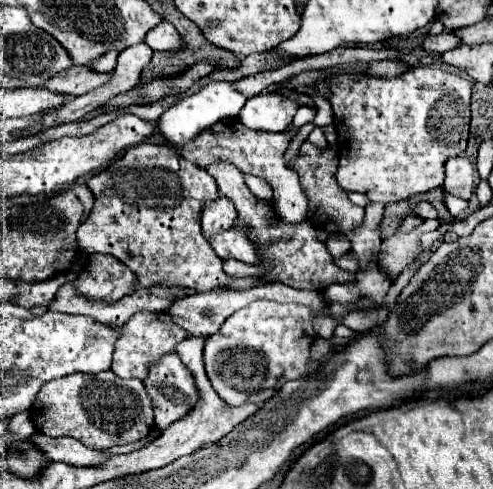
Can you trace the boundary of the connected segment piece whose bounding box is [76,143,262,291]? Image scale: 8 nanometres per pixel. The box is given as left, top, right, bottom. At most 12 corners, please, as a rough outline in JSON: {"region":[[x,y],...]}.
{"region":[[140,143],[88,179],[86,253],[136,289],[232,279],[200,229],[214,179]]}

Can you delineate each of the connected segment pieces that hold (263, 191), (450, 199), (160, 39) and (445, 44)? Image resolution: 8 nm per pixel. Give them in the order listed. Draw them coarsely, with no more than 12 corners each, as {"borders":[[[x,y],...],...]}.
{"borders":[[[245,175],[245,183],[259,199],[270,201],[271,186],[253,175]],[[444,191],[444,205],[452,217],[468,207],[468,201]],[[162,21],[146,35],[154,51],[176,51],[182,39],[174,25]],[[452,33],[426,35],[420,47],[428,53],[444,53],[458,47]]]}

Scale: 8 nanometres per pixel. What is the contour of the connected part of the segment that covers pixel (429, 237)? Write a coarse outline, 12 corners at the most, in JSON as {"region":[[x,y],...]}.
{"region":[[448,225],[420,235],[420,249],[428,251],[446,233]]}

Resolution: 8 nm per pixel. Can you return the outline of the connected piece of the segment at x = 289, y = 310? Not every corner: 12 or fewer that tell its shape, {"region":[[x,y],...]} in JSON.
{"region":[[252,301],[206,339],[228,405],[306,377],[306,305]]}

